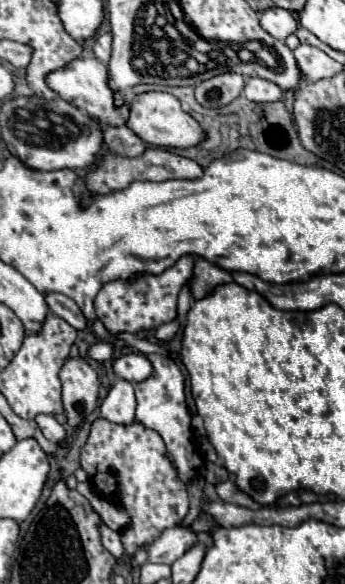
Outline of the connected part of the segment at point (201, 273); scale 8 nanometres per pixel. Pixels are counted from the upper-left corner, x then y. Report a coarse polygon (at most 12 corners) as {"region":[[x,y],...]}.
{"region":[[195,261],[191,279],[193,299],[201,299],[233,277],[211,265]]}

